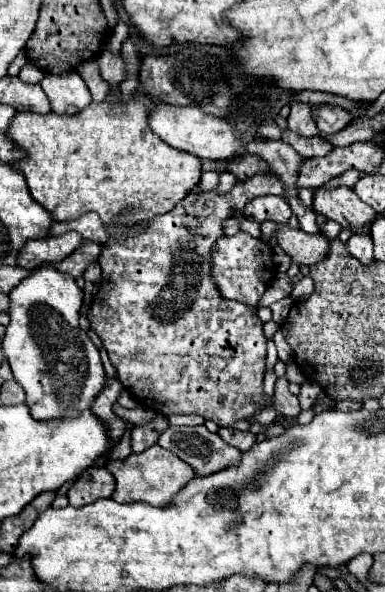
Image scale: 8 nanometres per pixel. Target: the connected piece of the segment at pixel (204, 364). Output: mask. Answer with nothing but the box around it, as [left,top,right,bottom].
[87,173,283,427]

